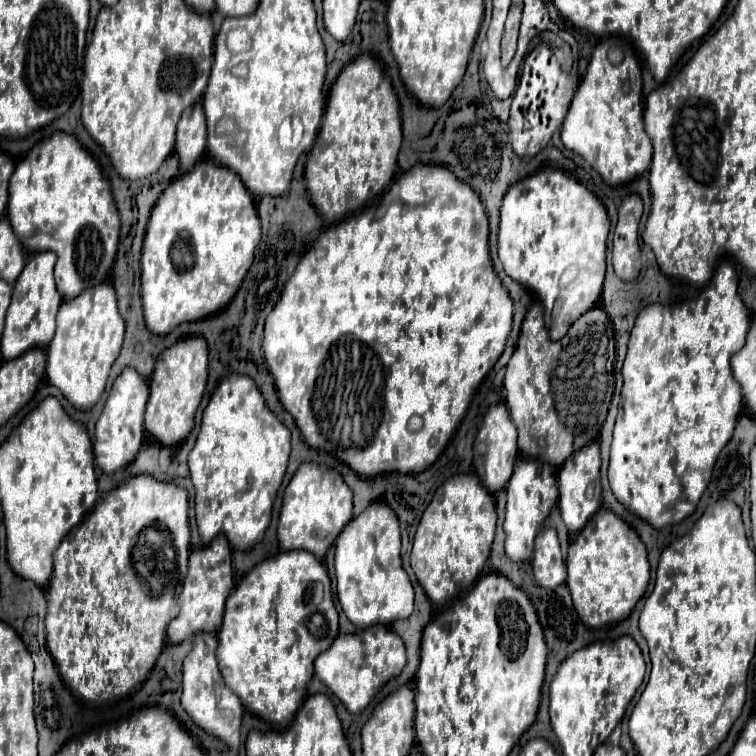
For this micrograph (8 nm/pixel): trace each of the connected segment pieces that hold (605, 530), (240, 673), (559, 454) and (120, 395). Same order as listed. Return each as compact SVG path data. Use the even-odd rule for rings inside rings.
M600 509L588 521L588 527L584 527L584 531L572 539L566 569L566 583L574 601L574 609L582 623L590 629L600 629L608 623L626 619L646 593L650 581L650 565L644 543L640 541L638 533L618 519L610 509Z
M286 551L256 565L230 593L224 623L216 637L220 673L226 685L240 697L242 705L278 727L288 727L306 697L306 685L314 675L314 659L338 637L338 611L332 601L330 577L322 561L308 551Z
M534 303L534 305L528 309L526 319L524 319L524 323L522 323L522 333L520 333L516 351L514 351L514 355L512 355L510 363L508 363L508 371L506 371L506 377L504 377L506 405L508 405L508 411L510 411L512 421L514 421L516 427L518 427L518 447L520 447L520 451L522 451L524 457L534 457L534 459L540 459L540 461L544 461L544 463L548 463L548 465L552 465L552 467L562 467L562 465L566 463L566 459L568 459L572 453L576 453L578 449L582 449L582 447L586 447L588 443L592 443L594 439L598 439L600 429L602 429L602 425L604 425L604 421L606 421L606 415L608 415L608 405L610 405L612 393L614 393L614 375L612 375L612 371L614 371L614 357L616 357L616 343L614 343L614 337L612 337L612 325L610 325L608 315L606 315L600 307L594 307L594 309L586 311L586 313L570 327L570 331L568 331L560 341L552 341L552 339L548 337L546 329L544 329L542 305L540 305L540 303ZM592 351L596 351L596 353L594 353L594 359L592 359L592 363L590 363L588 355L592 355Z
M124 369L122 375L114 381L112 391L106 399L104 411L100 419L96 421L96 433L94 433L94 457L96 465L104 473L114 473L118 469L124 469L128 463L134 461L138 449L144 443L144 407L148 401L148 385L142 375L138 375L134 369Z

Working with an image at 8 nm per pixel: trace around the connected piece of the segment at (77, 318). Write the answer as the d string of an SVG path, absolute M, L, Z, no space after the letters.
M100 283L100 287L92 287L90 289L90 297L76 297L70 301L64 301L60 311L58 311L58 327L56 327L56 335L48 345L48 363L46 363L46 377L48 381L60 389L60 393L76 407L82 411L90 411L100 395L104 393L106 381L108 381L108 373L110 367L114 363L114 359L120 353L122 347L122 339L124 339L124 319L118 313L118 301L116 301L116 293L114 287L108 283Z

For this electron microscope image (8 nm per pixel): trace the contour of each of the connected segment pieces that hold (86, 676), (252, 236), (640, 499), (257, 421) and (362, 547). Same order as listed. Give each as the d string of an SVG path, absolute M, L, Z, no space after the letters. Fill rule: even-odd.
M150 475L132 477L112 489L84 521L70 529L60 541L54 551L54 573L48 585L46 647L62 681L76 697L98 705L132 693L148 679L166 645L166 627L180 611L178 599L188 575L188 541L186 489L174 483L162 483Z
M200 161L196 163L196 171L188 171L188 175L174 179L166 187L164 195L160 195L156 207L152 209L152 217L148 221L144 237L140 265L142 265L142 308L148 329L166 335L180 323L200 321L222 311L234 299L240 283L244 281L244 275L252 265L258 243L260 243L260 219L256 201L244 187L236 171L228 171L228 167L216 167L216 163L210 161ZM178 239L190 241L190 249L194 255L194 267L186 271L178 271L170 257L170 249Z
M730 263L716 267L708 287L688 303L648 305L636 317L624 359L622 419L616 419L608 481L614 497L652 527L684 521L694 513L710 483L716 459L730 441L742 411L740 385L730 371L730 357L744 347L750 327L746 305L738 295L738 281Z
M246 375L222 379L202 415L200 433L188 457L196 489L196 525L204 545L216 535L224 535L240 551L250 551L262 541L288 457L290 431L266 407L256 383Z
M372 503L354 517L336 541L338 601L346 617L358 627L390 625L414 611L414 589L400 559L400 527L396 515L384 503Z

